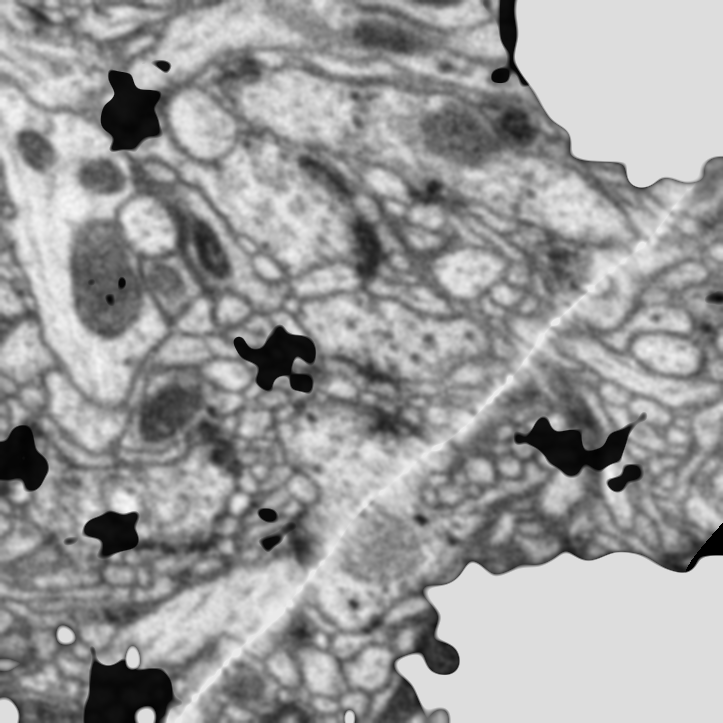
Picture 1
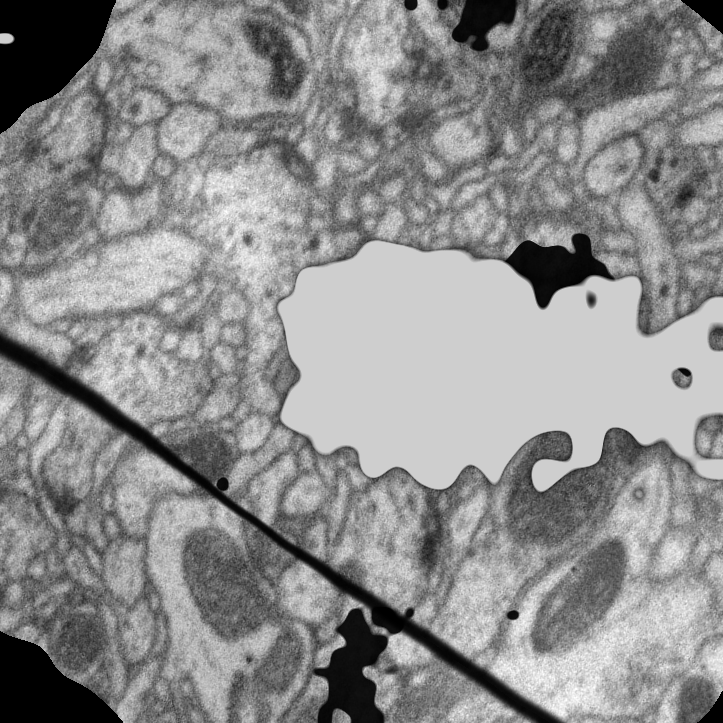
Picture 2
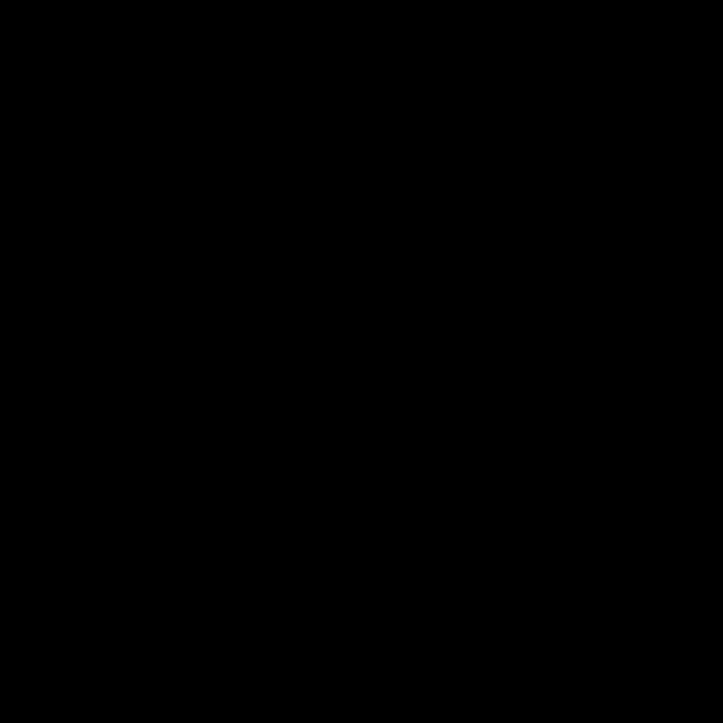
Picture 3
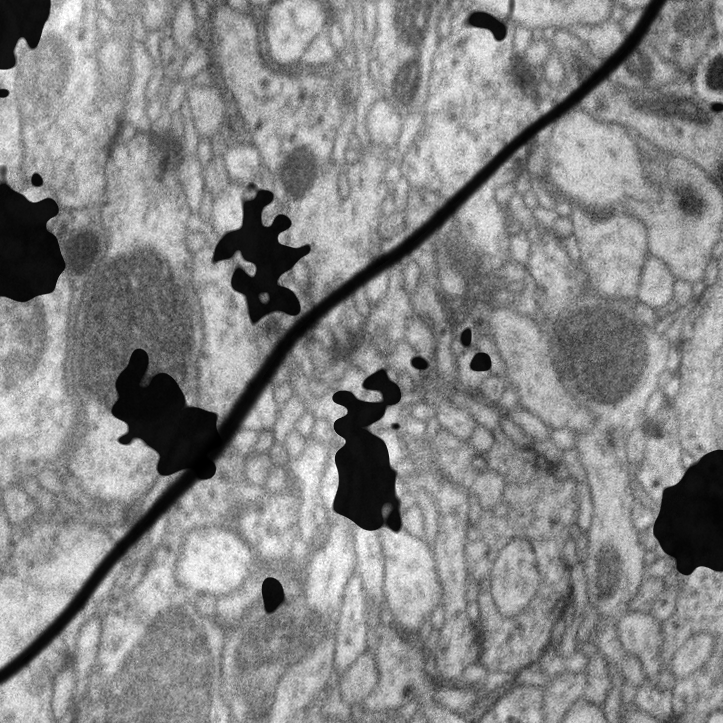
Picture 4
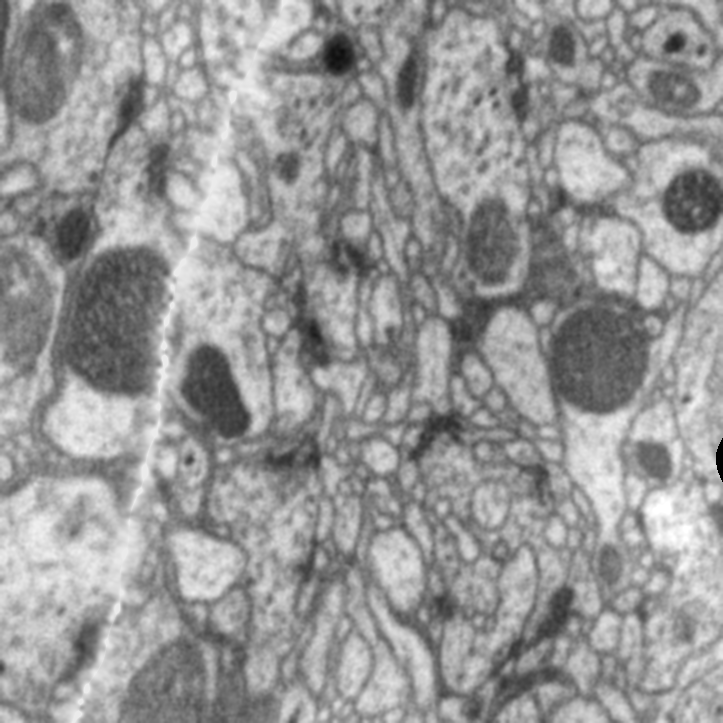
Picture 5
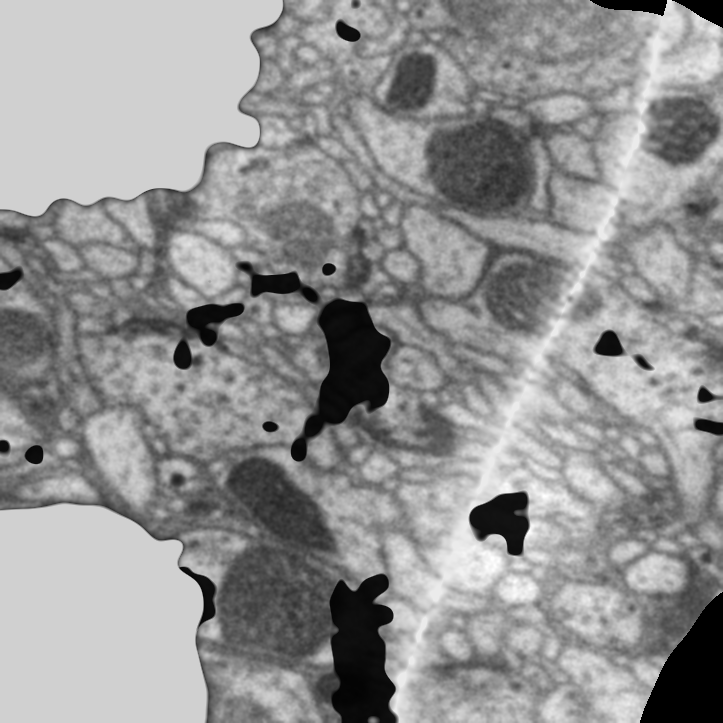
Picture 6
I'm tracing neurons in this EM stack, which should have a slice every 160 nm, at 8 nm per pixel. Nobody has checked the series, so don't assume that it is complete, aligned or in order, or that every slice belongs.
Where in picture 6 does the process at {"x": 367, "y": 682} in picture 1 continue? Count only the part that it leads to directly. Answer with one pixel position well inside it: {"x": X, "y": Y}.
{"x": 583, "y": 205}

